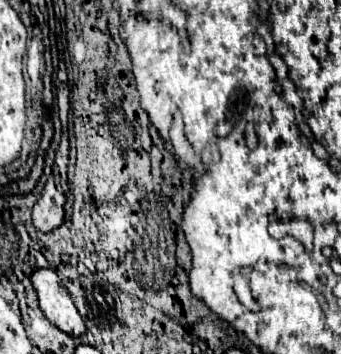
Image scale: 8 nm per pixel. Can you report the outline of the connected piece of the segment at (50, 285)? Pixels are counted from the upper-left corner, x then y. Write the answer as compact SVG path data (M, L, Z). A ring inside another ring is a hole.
M36 270L30 280L34 290L38 292L38 300L44 316L54 326L58 326L62 332L66 332L72 338L86 334L84 320L78 314L66 286L60 282L54 270Z

